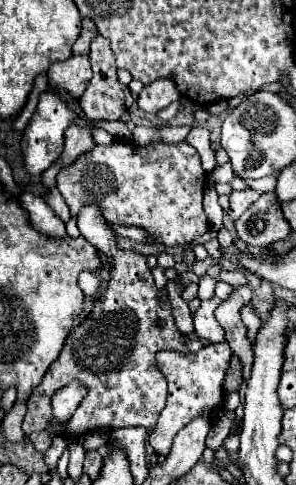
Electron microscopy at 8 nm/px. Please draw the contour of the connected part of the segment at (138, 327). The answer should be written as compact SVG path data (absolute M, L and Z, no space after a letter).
M86 205L86 209L80 209L80 213L78 213L78 229L80 229L82 237L86 237L88 243L92 243L98 251L108 255L108 259L112 263L112 279L110 279L106 291L100 295L100 303L94 303L92 313L66 339L60 357L50 365L50 369L46 371L46 377L42 379L42 383L32 391L32 395L30 395L28 403L26 403L28 411L26 411L22 429L26 435L46 429L50 423L50 417L52 417L50 399L52 399L54 391L60 389L62 385L68 385L74 379L80 379L86 385L88 395L80 403L80 407L72 415L72 419L66 423L64 437L82 435L82 433L88 433L92 429L100 429L100 427L106 427L106 425L110 425L110 429L142 425L148 431L152 431L160 411L166 405L166 393L168 393L166 379L160 373L160 369L156 369L156 353L162 351L162 349L172 349L172 351L188 351L188 349L182 343L182 333L174 325L174 317L172 317L170 307L162 309L158 305L158 289L154 285L152 271L146 265L146 255L136 253L136 251L120 251L116 247L116 241L114 241L116 235L112 231L112 227L104 221L100 207Z

